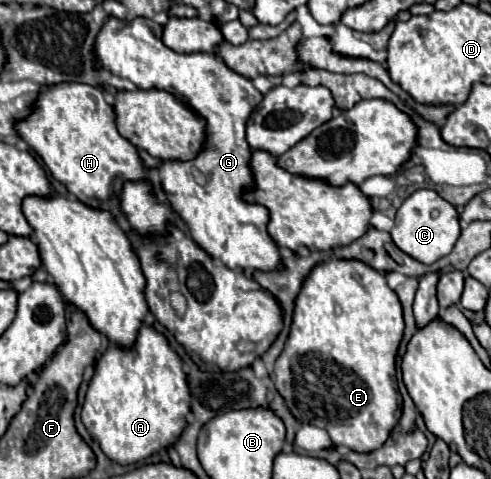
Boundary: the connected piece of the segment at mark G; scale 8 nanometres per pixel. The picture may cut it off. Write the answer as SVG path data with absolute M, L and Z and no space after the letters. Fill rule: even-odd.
M108 17L106 23L100 27L98 35L96 35L96 43L94 43L94 59L98 63L100 69L106 69L110 71L112 75L116 77L122 77L122 79L130 79L138 89L164 89L164 91L170 91L174 93L182 103L186 103L192 111L196 111L204 121L206 121L206 147L202 147L202 151L190 161L162 161L160 165L160 181L162 181L162 189L166 193L166 199L170 201L172 209L180 215L180 219L184 221L184 225L188 227L190 231L190 237L212 257L212 259L220 259L226 267L230 269L242 269L242 271L280 271L282 269L282 257L278 253L278 247L276 243L270 239L266 227L268 227L268 209L258 205L258 203L248 203L242 199L242 193L244 191L252 191L254 189L254 175L250 175L250 145L246 143L246 133L244 133L244 127L246 127L246 121L254 109L254 105L258 105L262 101L262 93L252 85L250 79L238 75L236 71L232 71L230 67L226 67L226 63L222 63L222 59L218 59L216 55L212 53L176 53L172 49L168 49L164 43L162 43L162 25L160 23L154 23L152 19L146 19L146 17L136 17L132 21L122 21L122 19L116 19L116 17Z

